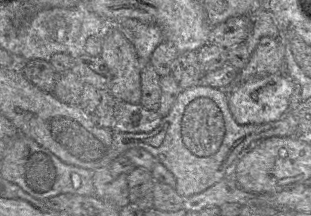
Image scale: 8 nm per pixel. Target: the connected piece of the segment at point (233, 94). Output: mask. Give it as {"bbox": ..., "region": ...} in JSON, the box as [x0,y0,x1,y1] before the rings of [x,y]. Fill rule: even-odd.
{"bbox":[222,72,295,125],"region":[[[280,72],[277,74],[268,75],[265,77],[259,77],[254,79],[249,79],[241,85],[233,85],[228,89],[222,89],[227,92],[227,101],[229,110],[234,118],[234,120],[239,125],[248,124],[264,124],[273,121],[277,121],[280,118],[287,115],[291,109],[291,96],[293,95],[295,89],[295,83],[286,74]]]}

